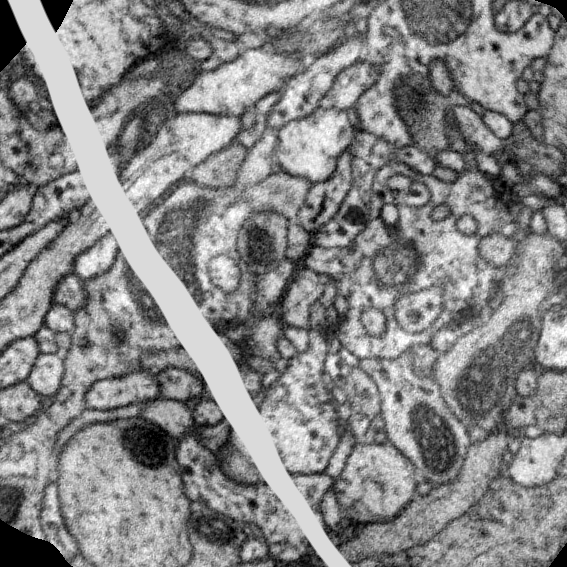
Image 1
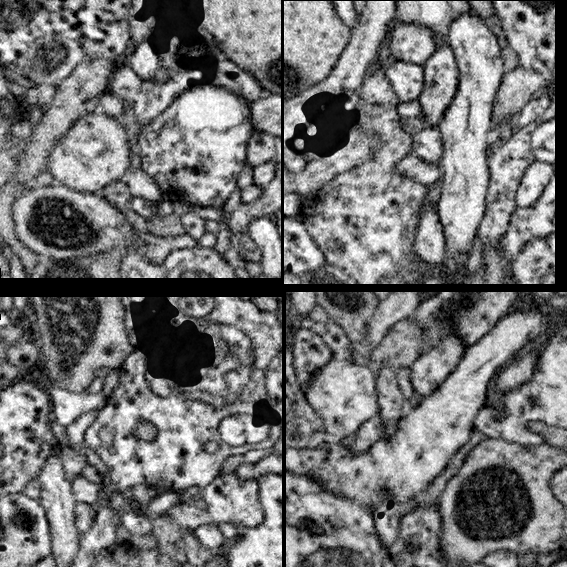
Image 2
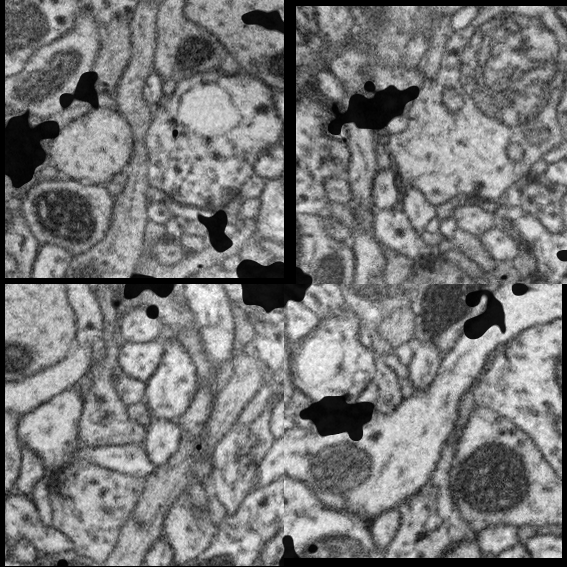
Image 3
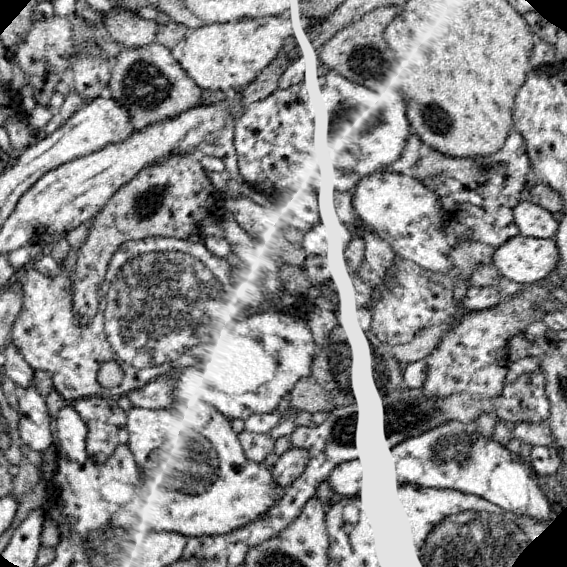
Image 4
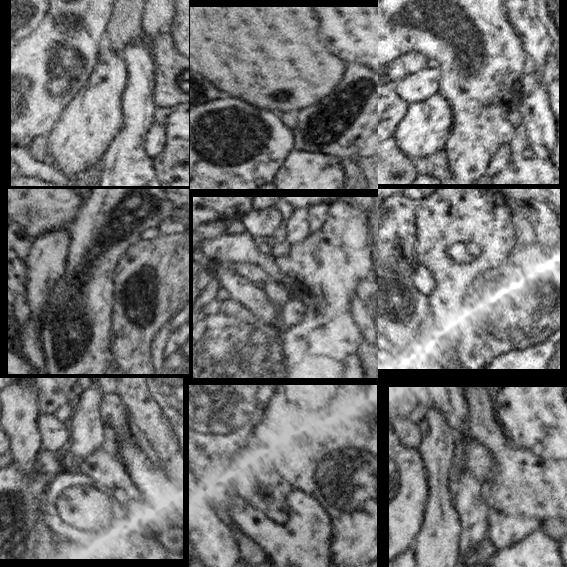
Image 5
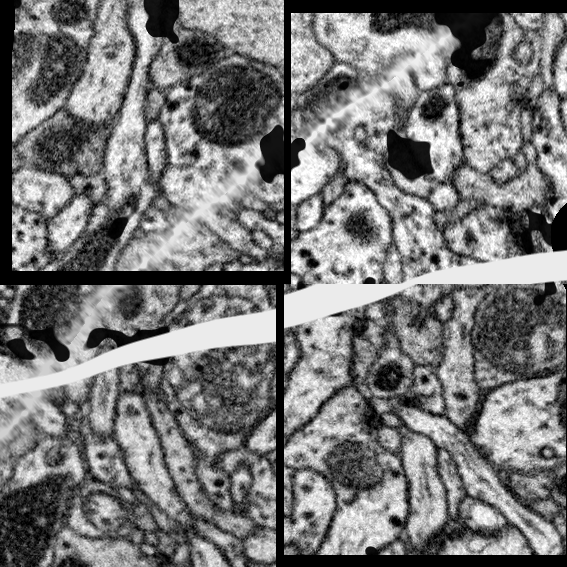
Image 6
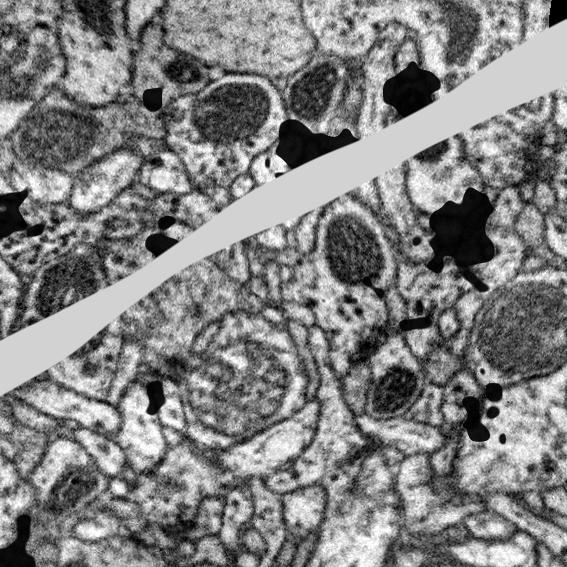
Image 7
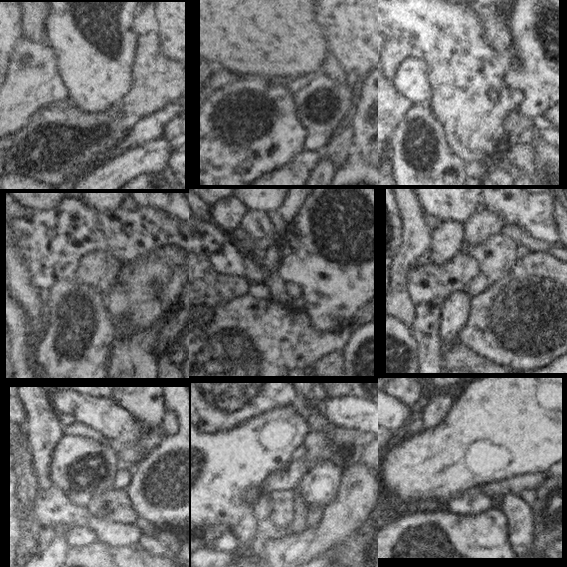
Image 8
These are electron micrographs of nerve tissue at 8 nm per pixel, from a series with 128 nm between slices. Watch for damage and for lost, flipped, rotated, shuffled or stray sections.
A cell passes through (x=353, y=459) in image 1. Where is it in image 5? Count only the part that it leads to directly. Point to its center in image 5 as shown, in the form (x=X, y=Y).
(x=93, y=119)

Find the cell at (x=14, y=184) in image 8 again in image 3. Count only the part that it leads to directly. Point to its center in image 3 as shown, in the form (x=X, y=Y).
(x=75, y=214)

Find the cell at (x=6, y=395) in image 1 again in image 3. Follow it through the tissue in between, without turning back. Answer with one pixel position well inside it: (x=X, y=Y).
(x=138, y=325)

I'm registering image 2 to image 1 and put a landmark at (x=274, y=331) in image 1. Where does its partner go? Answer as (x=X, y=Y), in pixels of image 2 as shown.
(x=269, y=216)

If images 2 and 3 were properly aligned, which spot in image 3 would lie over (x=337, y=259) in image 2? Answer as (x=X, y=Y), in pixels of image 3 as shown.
(x=70, y=540)

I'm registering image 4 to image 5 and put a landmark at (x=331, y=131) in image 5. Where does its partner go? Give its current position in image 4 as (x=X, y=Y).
(x=438, y=184)

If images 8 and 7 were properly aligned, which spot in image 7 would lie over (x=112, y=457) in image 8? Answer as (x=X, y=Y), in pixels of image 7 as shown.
(x=111, y=460)

